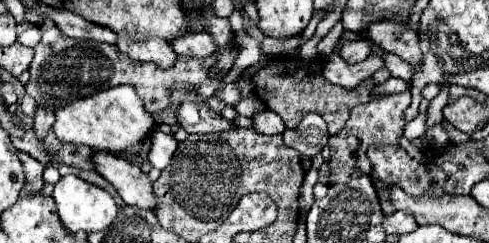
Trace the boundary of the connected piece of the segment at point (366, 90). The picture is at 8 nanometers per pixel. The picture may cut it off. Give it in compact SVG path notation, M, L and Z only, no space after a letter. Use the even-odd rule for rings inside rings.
M271 62L269 66L261 68L255 76L259 76L259 84L255 82L255 94L269 106L269 110L273 110L281 116L281 120L287 128L297 128L297 124L301 122L301 118L305 114L317 110L319 116L327 122L330 135L337 134L343 128L343 124L349 120L351 110L361 102L369 102L371 94L375 90L373 78L367 78L355 90L333 86L331 82L327 82L321 76L321 70L319 70L317 62L313 62L313 64L301 62L299 68L289 72L289 74L283 72L283 62ZM263 76L265 76L265 80L263 80Z

